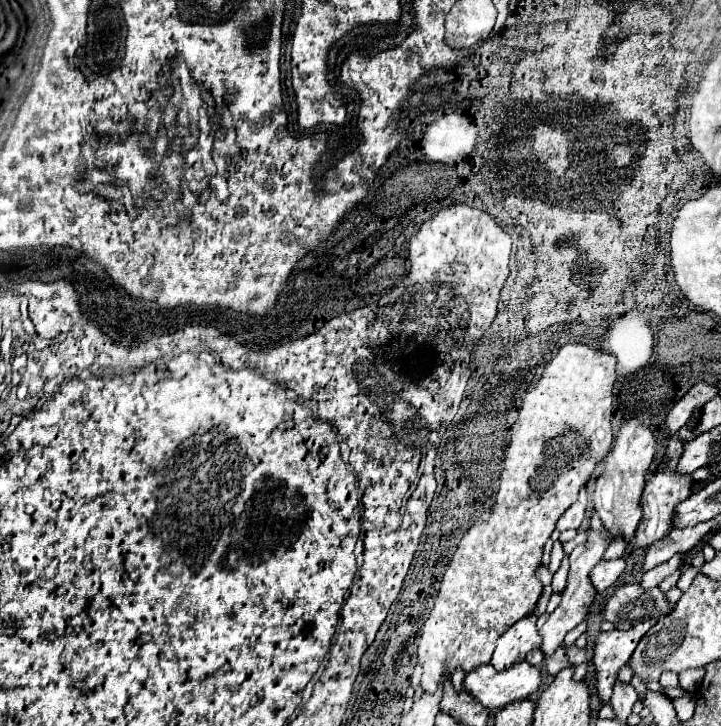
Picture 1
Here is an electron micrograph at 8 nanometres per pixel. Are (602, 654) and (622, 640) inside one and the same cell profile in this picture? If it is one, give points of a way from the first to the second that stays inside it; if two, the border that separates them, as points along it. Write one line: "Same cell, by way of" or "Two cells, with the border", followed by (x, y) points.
Same cell, by way of (614, 649)

